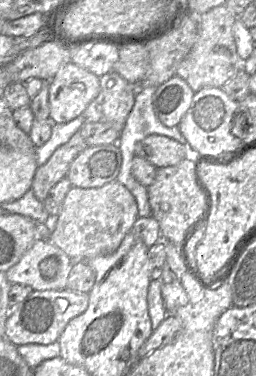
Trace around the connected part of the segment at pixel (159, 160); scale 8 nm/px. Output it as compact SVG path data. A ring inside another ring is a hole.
M149 135L136 145L135 155L140 156L156 168L179 164L191 156L188 146L163 135Z

